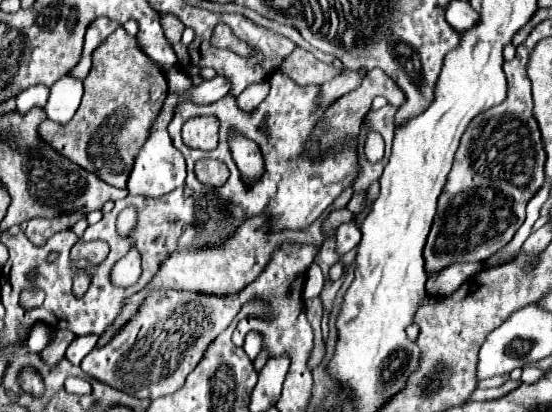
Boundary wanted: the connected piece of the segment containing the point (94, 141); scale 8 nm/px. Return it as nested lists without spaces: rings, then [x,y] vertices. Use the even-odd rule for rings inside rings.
[[[117,29],[93,51],[93,67],[85,77],[85,95],[75,117],[67,125],[43,121],[39,135],[63,157],[99,175],[105,183],[125,189],[133,157],[143,145],[147,125],[155,119],[165,93],[167,81],[161,69],[137,47],[135,37]]]

